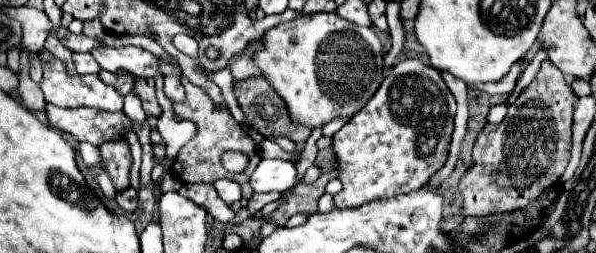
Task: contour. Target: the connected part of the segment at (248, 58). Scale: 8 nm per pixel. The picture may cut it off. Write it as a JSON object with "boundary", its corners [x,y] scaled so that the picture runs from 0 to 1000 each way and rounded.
{"boundary":[[[419,166],[419,182],[393,237],[393,253],[386,261],[386,285],[393,300],[393,324],[406,324],[406,316],[416,316],[416,308],[430,308],[430,300],[440,300],[440,277],[426,253],[426,213],[440,198],[440,166]]]}

